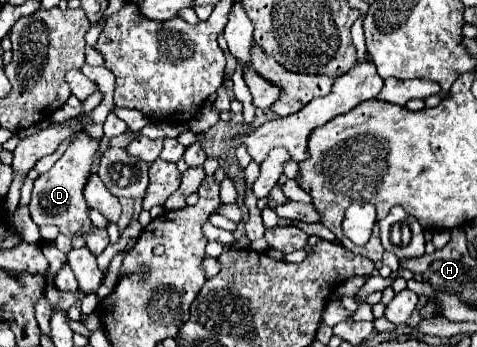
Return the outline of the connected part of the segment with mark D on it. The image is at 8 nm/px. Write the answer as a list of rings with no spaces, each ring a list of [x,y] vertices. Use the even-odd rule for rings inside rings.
[[[79,134],[69,144],[65,154],[53,164],[53,168],[35,180],[33,196],[31,196],[31,204],[29,204],[31,218],[35,224],[39,224],[39,226],[55,224],[59,228],[59,232],[69,238],[91,232],[93,224],[89,220],[89,206],[83,198],[83,188],[87,184],[87,178],[91,176],[91,164],[97,156],[97,150],[99,150],[99,140],[95,140],[87,134]]]

